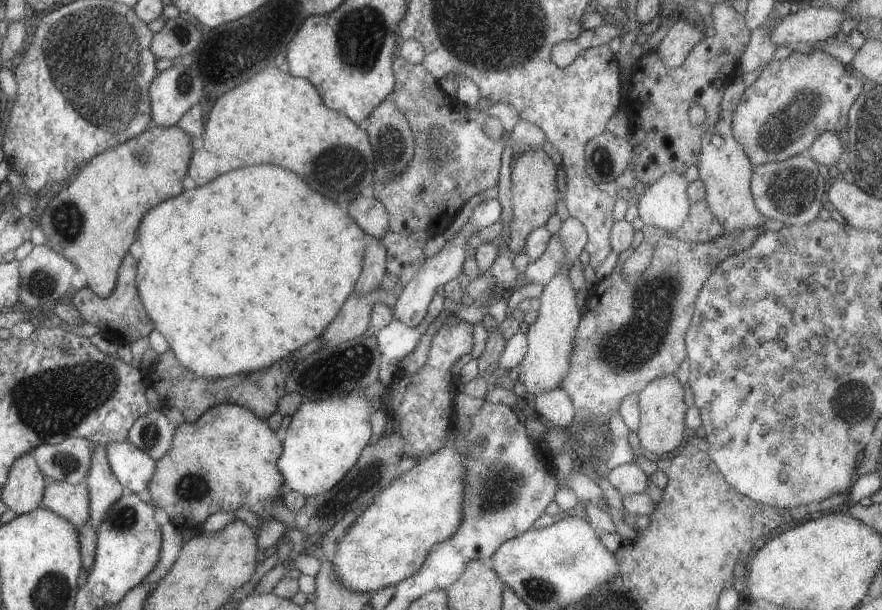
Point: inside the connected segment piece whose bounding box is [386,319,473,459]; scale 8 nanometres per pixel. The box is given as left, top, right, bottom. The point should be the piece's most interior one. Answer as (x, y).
(421, 401)

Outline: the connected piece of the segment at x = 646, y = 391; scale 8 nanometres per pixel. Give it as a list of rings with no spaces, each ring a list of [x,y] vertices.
[[[663,376],[653,379],[638,392],[638,409],[640,410],[640,421],[635,434],[638,436],[639,444],[643,450],[647,450],[655,456],[654,459],[671,455],[671,452],[681,444],[683,438],[684,412],[683,403],[685,389],[675,376]]]

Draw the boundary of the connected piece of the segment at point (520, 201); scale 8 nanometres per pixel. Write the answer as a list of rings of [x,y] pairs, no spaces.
[[[527,148],[523,153],[516,153],[511,163],[510,183],[512,219],[508,248],[511,253],[517,255],[524,252],[526,236],[531,230],[545,226],[548,218],[554,213],[558,191],[555,164],[541,148]]]

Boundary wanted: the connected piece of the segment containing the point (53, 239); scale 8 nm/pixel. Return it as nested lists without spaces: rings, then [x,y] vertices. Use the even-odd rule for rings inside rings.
[[[175,124],[167,128],[151,125],[139,136],[119,144],[117,148],[93,156],[89,164],[83,164],[79,178],[75,178],[75,182],[69,188],[61,189],[47,203],[39,217],[39,227],[46,238],[45,243],[70,260],[86,276],[85,287],[101,298],[110,295],[122,258],[128,252],[129,245],[136,240],[142,216],[165,198],[177,196],[181,192],[181,181],[188,169],[192,152],[191,135]]]

